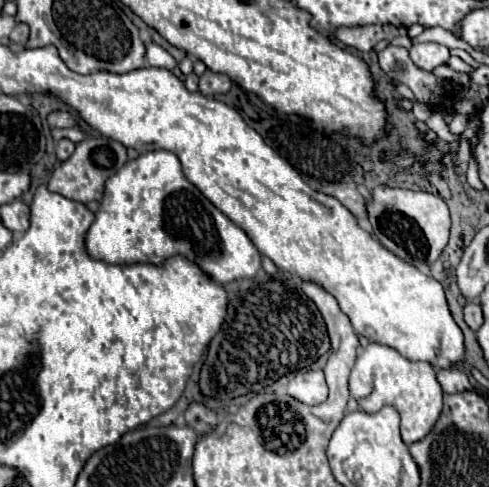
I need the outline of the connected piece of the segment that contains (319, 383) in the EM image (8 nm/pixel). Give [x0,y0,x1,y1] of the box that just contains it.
[288,370,328,404]

